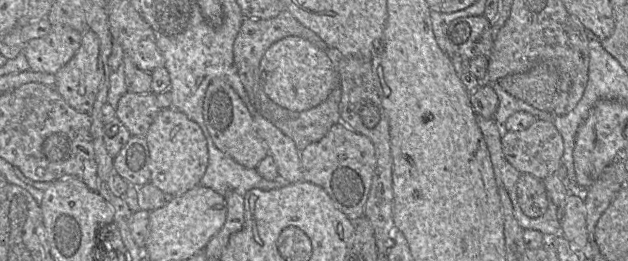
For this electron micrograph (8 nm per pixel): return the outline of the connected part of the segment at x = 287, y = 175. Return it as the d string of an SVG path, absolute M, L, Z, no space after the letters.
M257 113L253 119L257 134L276 162L278 178L290 183L303 180L301 153L294 141L262 114Z

